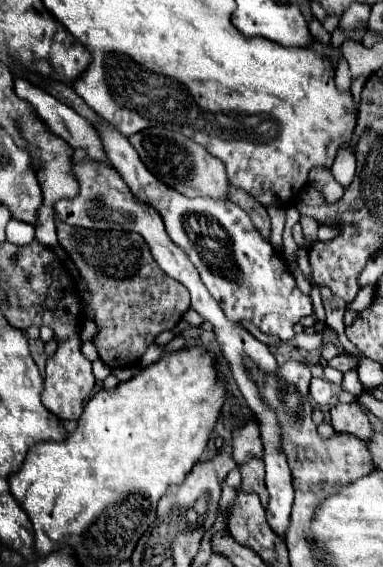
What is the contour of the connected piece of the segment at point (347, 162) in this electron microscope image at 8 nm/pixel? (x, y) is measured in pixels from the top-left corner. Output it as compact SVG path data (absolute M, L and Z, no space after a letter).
M340 151L338 159L334 161L334 167L330 169L334 179L346 189L346 183L350 183L350 179L354 177L354 169L356 169L356 161L354 161L354 155L352 151Z

